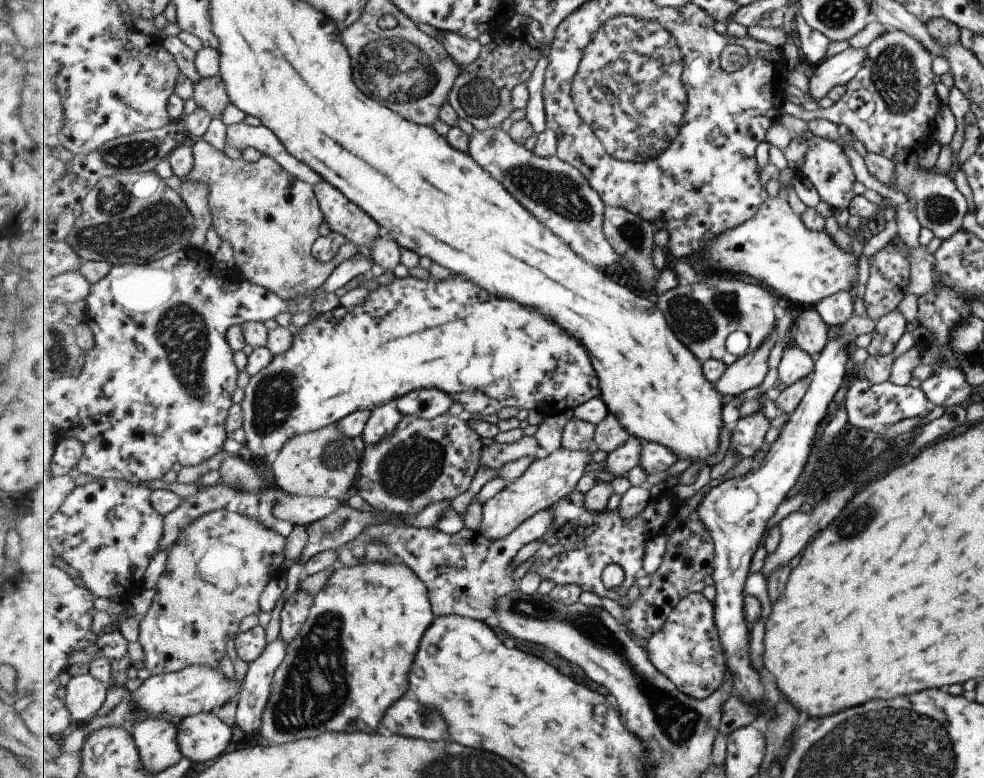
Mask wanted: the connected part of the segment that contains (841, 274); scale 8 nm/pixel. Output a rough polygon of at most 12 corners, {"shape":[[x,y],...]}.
{"shape":[[785,188],[701,252],[801,309],[857,284]]}

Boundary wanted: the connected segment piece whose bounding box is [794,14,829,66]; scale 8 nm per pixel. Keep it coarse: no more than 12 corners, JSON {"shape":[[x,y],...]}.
{"shape":[[800,14],[795,38],[803,58],[816,66],[824,59],[829,40],[813,30]]}

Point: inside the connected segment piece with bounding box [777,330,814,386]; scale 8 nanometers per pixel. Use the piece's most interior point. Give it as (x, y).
(795, 364)

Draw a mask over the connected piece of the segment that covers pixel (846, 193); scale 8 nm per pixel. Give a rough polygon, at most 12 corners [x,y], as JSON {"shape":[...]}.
{"shape":[[815,135],[800,169],[821,201],[847,207],[855,181],[837,143]]}

